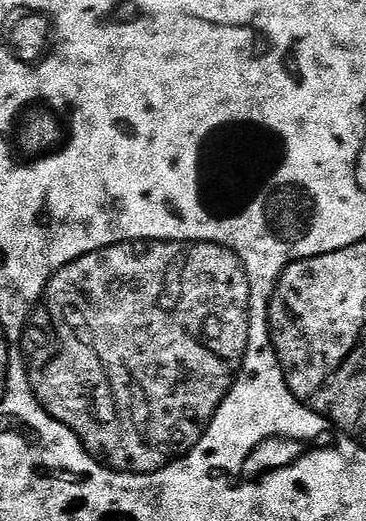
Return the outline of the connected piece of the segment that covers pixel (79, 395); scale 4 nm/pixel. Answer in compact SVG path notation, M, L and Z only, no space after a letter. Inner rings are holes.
M154 239L151 241L129 241L126 243L115 243L112 247L104 247L100 251L94 253L86 253L82 257L78 257L70 265L66 265L61 271L56 271L54 277L46 285L44 290L44 298L40 300L38 306L33 310L31 320L24 329L24 362L28 365L28 380L32 386L36 399L46 408L51 415L58 421L62 421L70 430L77 435L82 441L82 445L88 452L103 463L104 466L110 468L111 471L124 471L127 475L148 475L151 471L160 471L163 467L168 466L174 459L179 459L181 455L187 455L194 449L194 445L198 445L198 441L204 436L204 431L208 428L216 410L220 407L221 401L228 395L229 389L232 387L233 381L236 380L240 373L240 367L244 364L244 354L246 353L247 338L242 334L248 329L248 306L250 305L250 297L252 290L250 289L250 281L248 274L242 262L237 255L228 247L221 247L219 243L178 243L175 241L165 241L163 239Z

